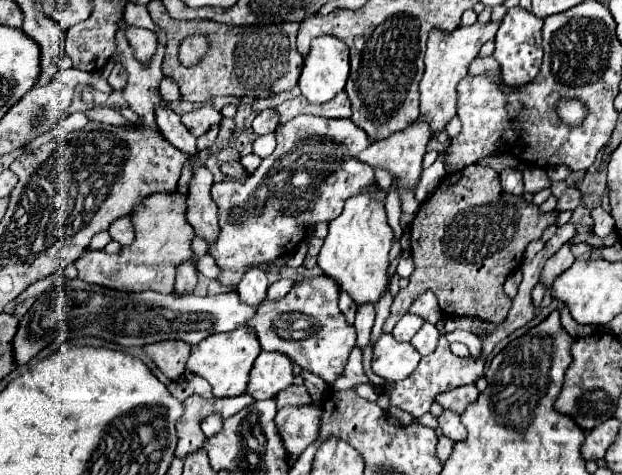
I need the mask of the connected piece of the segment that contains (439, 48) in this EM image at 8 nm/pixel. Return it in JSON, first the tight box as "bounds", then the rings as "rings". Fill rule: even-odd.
{"bounds":[419,22,499,136],"rings":[[[475,22],[471,26],[461,26],[451,34],[445,34],[441,30],[431,32],[429,42],[427,42],[427,52],[425,52],[425,74],[419,84],[419,92],[421,92],[419,120],[429,124],[433,136],[437,132],[441,132],[445,128],[445,124],[455,116],[455,112],[457,112],[457,84],[467,74],[467,68],[469,68],[471,60],[479,54],[481,46],[495,36],[497,28],[499,28],[499,24],[495,24],[495,22],[489,22],[485,26]]]}

